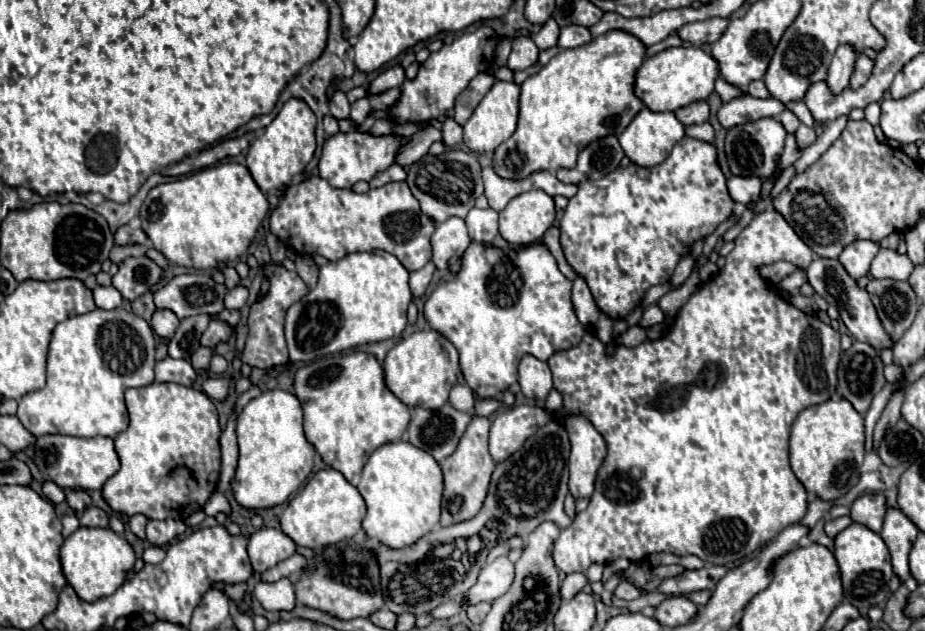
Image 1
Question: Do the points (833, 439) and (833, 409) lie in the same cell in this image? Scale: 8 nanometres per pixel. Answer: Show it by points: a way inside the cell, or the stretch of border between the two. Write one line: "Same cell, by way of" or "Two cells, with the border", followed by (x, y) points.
Same cell, by way of (835, 439), (841, 424)

